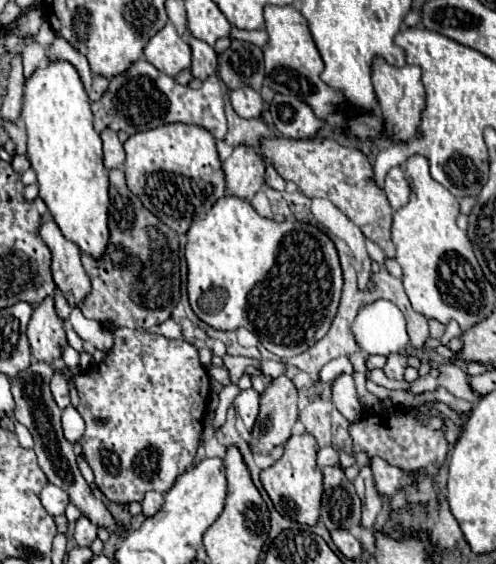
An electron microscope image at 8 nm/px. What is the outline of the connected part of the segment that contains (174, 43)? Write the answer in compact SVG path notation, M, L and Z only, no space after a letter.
M172 23L158 31L154 39L150 39L144 55L148 63L152 63L158 71L166 73L168 77L176 77L192 65L190 45L178 35Z

